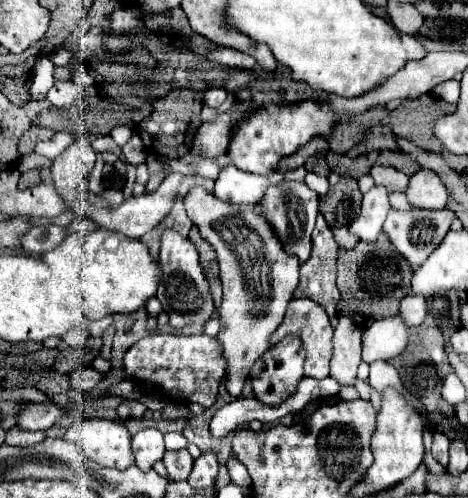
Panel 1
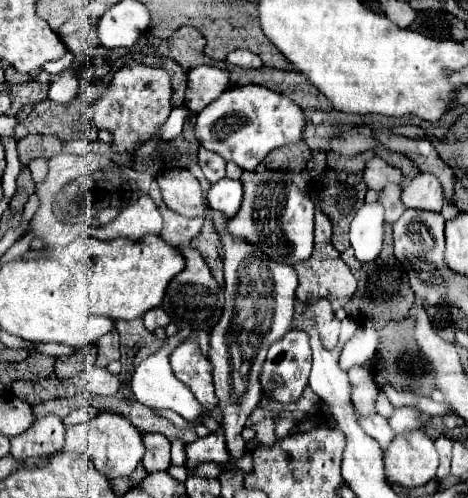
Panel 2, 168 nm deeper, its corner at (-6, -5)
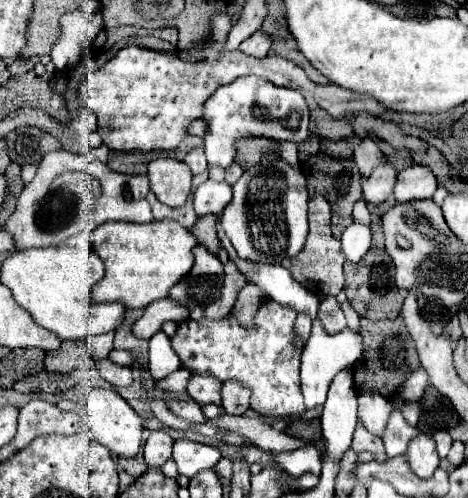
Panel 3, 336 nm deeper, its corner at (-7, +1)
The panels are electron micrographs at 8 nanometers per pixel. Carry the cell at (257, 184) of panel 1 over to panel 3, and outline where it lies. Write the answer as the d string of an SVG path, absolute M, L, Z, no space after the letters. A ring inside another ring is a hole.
M207 180L203 182L197 190L195 190L195 212L199 216L207 216L207 214L221 214L223 208L231 202L231 184L223 182L215 182L215 180Z

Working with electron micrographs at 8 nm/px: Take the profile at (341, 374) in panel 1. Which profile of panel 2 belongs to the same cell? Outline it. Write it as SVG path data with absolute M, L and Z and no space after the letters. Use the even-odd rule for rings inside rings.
M354 368L354 370L348 370L348 376L352 380L352 402L354 402L356 410L362 416L376 414L378 388L376 388L370 372L366 368Z

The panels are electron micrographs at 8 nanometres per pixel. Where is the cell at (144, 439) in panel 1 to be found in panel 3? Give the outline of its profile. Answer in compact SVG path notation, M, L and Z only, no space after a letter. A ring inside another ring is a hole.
M153 430L143 446L143 456L149 468L163 466L171 458L171 448L173 448L173 438L163 432L163 430Z

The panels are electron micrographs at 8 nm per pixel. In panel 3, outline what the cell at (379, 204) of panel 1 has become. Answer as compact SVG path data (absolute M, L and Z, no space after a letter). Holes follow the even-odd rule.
M353 220L351 226L345 228L343 238L341 238L343 252L345 252L347 260L351 260L351 262L359 262L371 248L371 242L373 242L371 226L365 222L359 222L359 220Z

